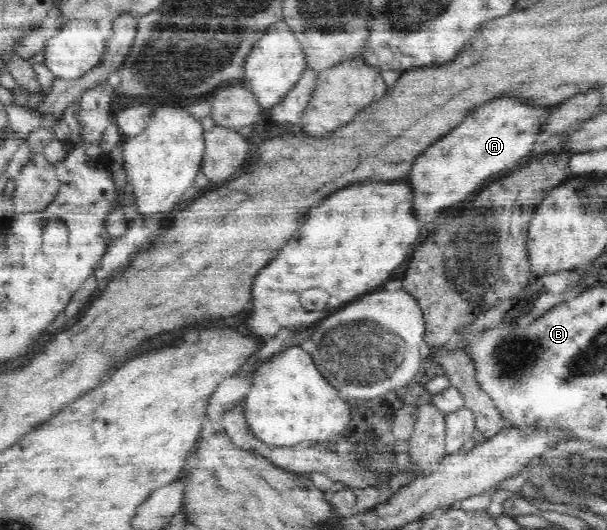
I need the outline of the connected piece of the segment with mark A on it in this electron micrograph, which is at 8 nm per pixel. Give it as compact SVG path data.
M496 98L484 106L478 106L458 128L430 146L414 162L410 182L414 186L412 196L416 218L420 218L420 222L432 222L440 210L452 210L454 202L466 200L486 178L493 180L511 171L520 158L532 152L532 146L548 116L550 108L530 106L518 98Z

